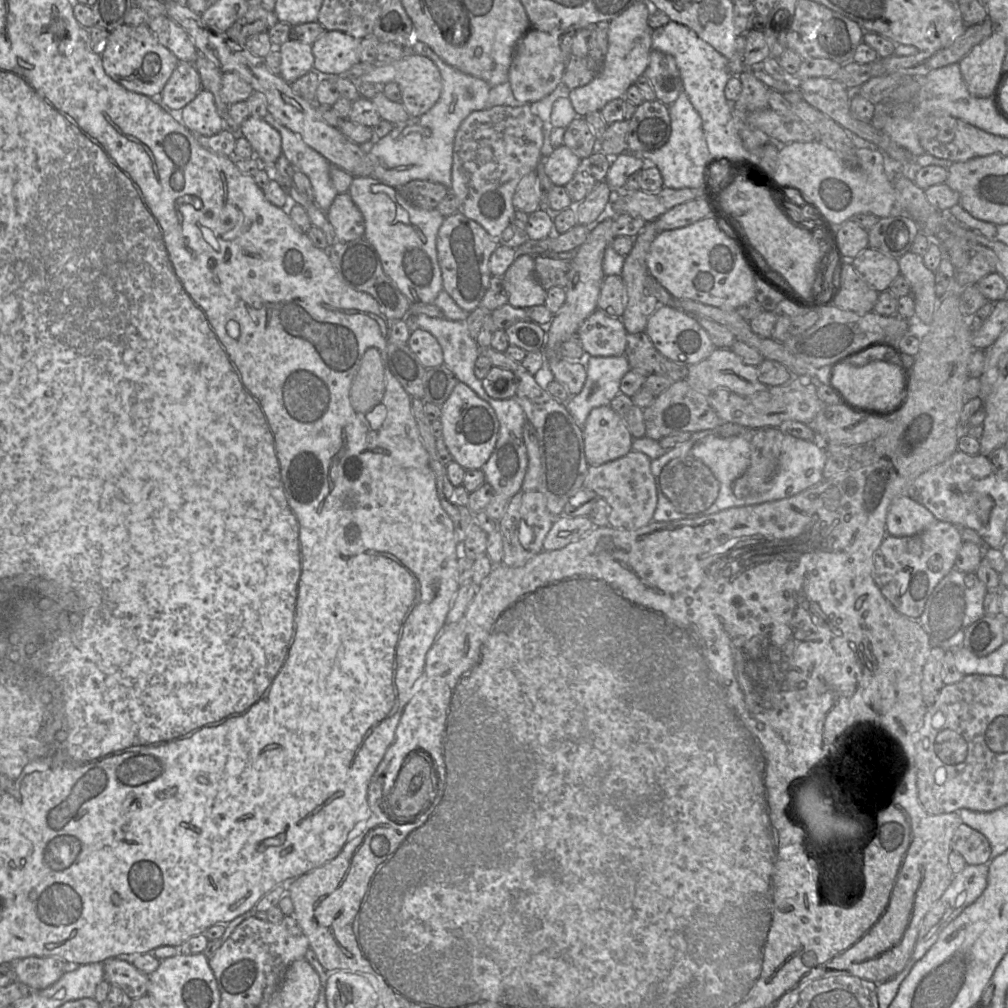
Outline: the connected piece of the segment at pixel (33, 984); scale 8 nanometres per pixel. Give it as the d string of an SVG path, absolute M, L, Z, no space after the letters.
M30 956L3 964L10 964L15 973L15 981L27 985L32 992L54 984L66 971L68 963L52 956Z

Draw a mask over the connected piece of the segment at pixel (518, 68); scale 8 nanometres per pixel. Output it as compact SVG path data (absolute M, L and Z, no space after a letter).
M530 28L517 44L509 68L509 84L514 97L521 103L530 105L548 96L562 82L566 64L560 47L560 38Z

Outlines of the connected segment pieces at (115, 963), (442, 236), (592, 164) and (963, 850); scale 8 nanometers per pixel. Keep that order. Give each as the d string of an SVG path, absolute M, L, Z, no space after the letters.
M110 958L105 960L103 965L104 980L121 988L126 1001L147 994L148 975L138 970L132 963L126 960Z
M460 212L445 217L439 228L436 247L443 289L469 313L480 306L489 288L492 278L490 257L498 245L480 224Z
M600 151L582 159L574 177L565 185L571 200L580 203L598 183L605 181L609 168L607 156Z
M964 823L956 829L951 847L952 851L964 858L967 865L988 864L991 860L991 845L988 839Z

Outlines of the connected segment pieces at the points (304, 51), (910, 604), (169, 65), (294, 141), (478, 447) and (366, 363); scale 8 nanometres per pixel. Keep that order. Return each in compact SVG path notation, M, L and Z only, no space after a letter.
M289 39L280 47L280 76L289 84L314 70L312 45Z
M939 520L911 536L887 534L874 554L874 581L899 613L918 619L935 587L954 568L963 542L957 526Z
M124 23L111 31L101 58L106 74L115 82L150 98L160 95L179 63L177 57L159 42L156 34L145 24L130 26Z
M270 113L263 119L280 133L282 154L295 170L304 173L309 178L313 187L314 202L326 213L338 195L330 178L331 163Z
M458 382L441 406L442 439L453 457L465 470L481 469L493 453L499 433L494 409L463 382Z
M368 348L350 388L351 406L357 413L368 413L381 403L384 394L384 369L379 351Z

